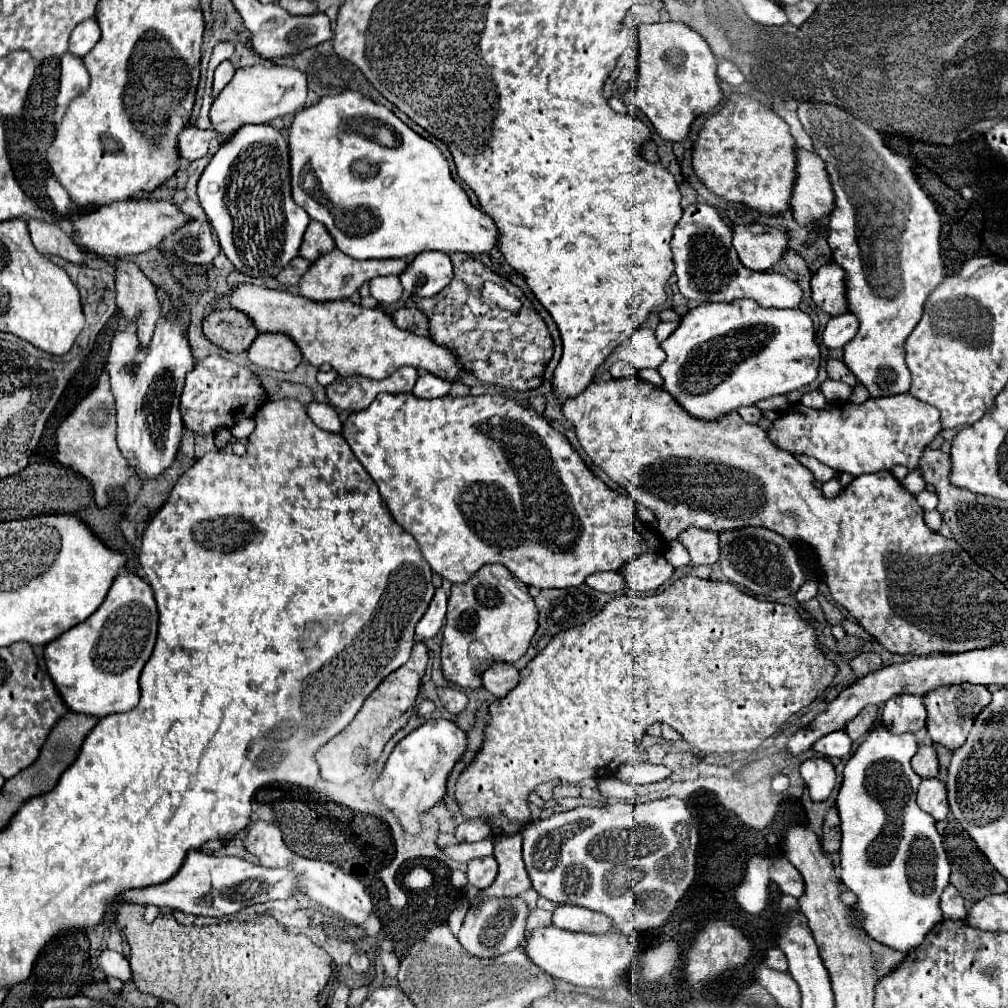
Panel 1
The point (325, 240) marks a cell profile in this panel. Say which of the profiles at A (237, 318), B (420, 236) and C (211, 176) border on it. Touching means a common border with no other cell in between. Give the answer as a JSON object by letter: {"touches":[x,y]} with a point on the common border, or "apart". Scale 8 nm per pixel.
{"A":"apart","B":{"touches":[326,230]},"C":{"touches":[302,237]}}

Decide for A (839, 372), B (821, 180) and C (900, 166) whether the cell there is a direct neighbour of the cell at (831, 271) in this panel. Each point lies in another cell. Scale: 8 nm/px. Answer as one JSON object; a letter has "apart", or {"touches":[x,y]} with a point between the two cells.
{"A":"apart","B":"apart","C":{"touches":[843,281]}}

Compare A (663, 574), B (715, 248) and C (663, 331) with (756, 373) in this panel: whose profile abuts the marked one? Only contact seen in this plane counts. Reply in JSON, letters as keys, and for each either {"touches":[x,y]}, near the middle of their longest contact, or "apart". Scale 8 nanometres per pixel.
{"A":"apart","B":{"touches":[751,301]},"C":{"touches":[672,332]}}

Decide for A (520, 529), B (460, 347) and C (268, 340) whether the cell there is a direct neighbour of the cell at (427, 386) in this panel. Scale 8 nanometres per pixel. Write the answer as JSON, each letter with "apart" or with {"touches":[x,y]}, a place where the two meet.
{"A":{"touches":[427,398]},"B":"apart","C":"apart"}

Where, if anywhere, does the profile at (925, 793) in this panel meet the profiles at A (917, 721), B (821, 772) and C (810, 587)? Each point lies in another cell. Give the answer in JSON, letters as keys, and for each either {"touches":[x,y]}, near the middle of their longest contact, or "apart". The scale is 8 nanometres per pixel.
{"A":"apart","B":"apart","C":"apart"}

